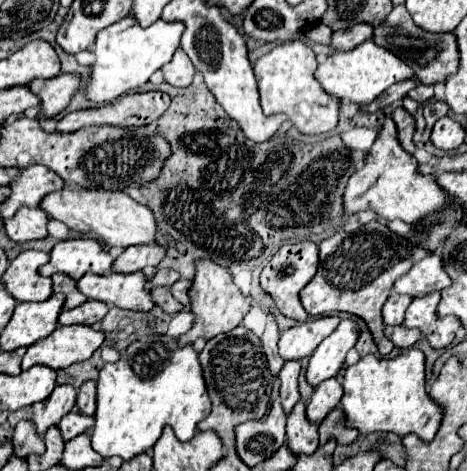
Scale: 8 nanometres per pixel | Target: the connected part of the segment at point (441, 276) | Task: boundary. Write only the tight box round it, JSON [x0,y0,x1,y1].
[392,255,450,297]

